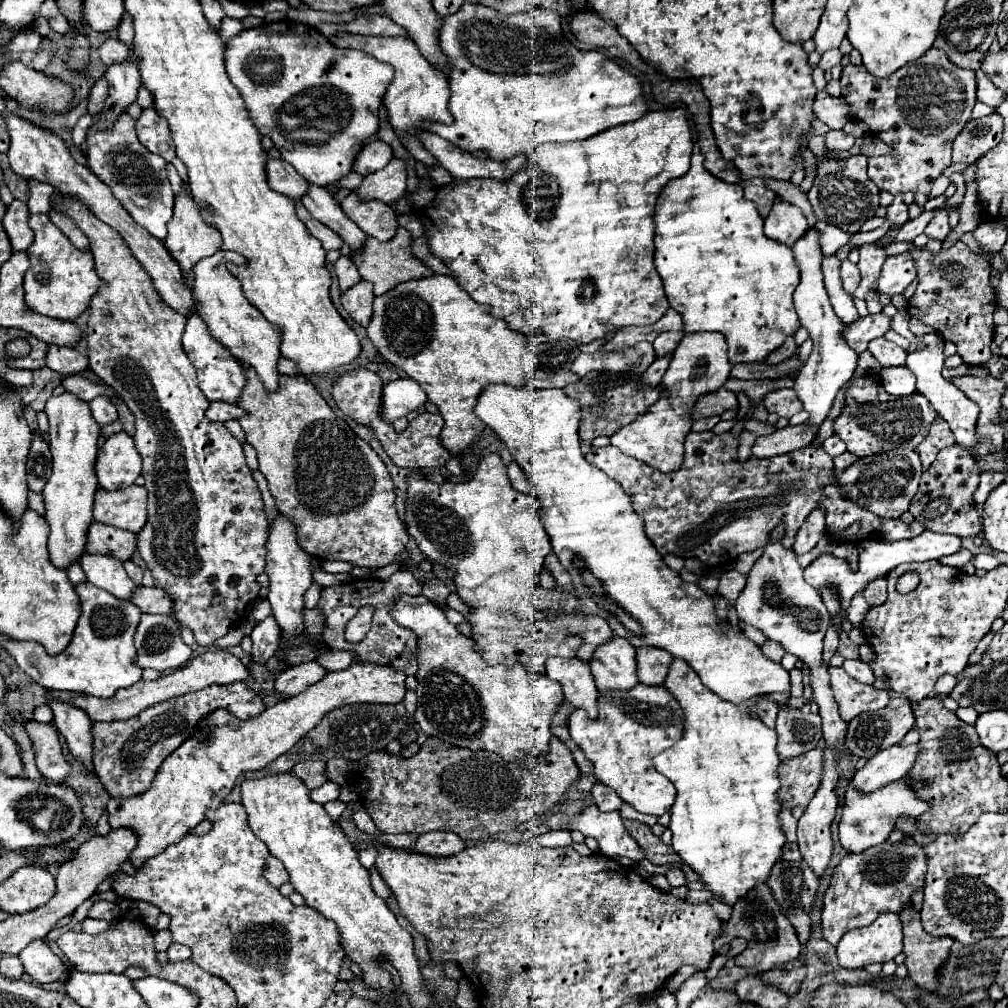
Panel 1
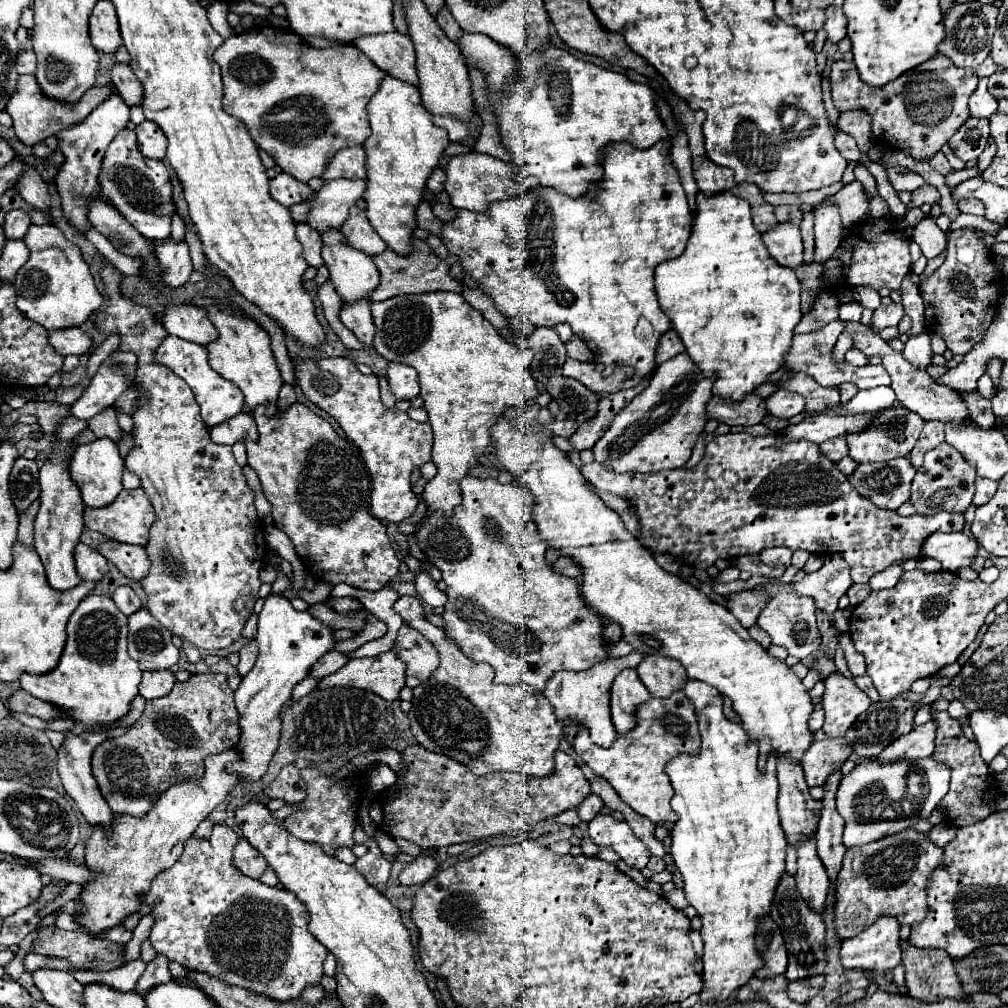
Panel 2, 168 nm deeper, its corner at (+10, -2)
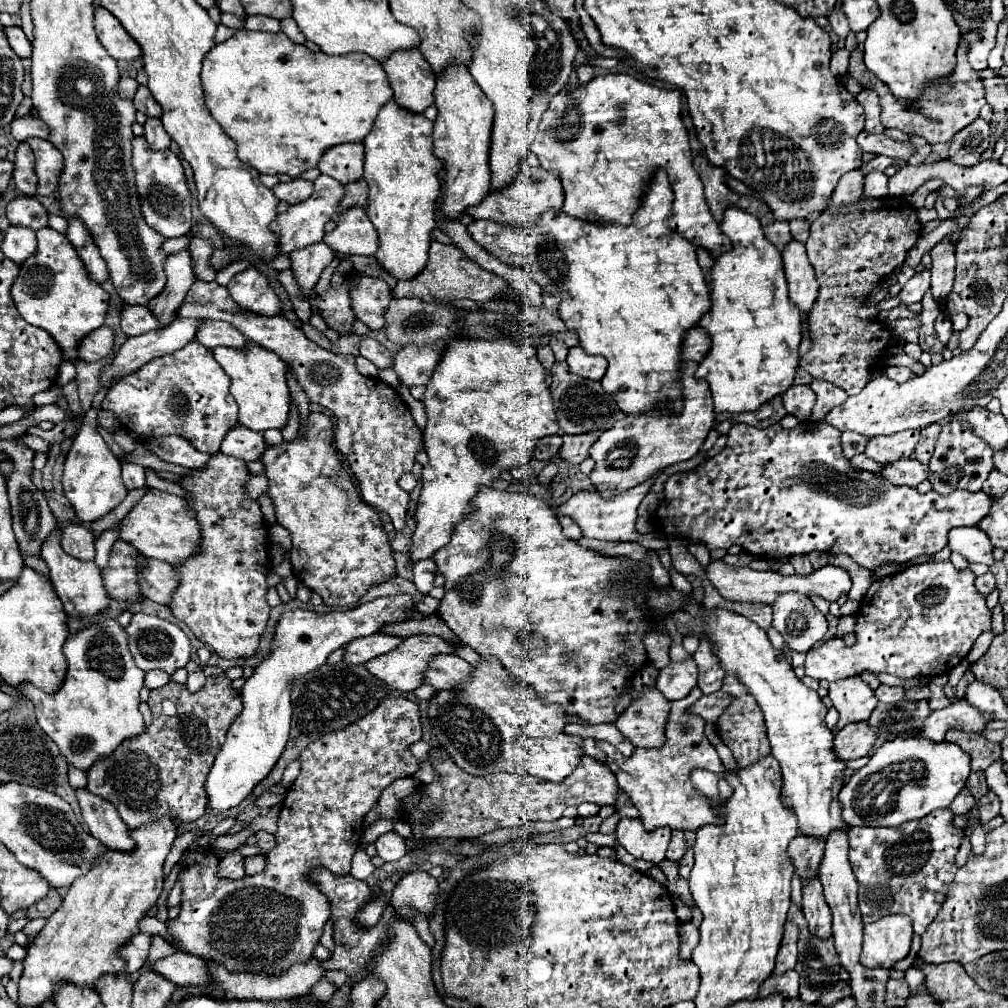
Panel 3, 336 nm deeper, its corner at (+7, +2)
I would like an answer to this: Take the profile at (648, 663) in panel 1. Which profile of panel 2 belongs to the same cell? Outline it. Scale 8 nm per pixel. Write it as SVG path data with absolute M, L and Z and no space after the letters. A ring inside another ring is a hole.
M648 655L636 667L636 671L654 697L670 697L672 693L680 691L688 681L682 663L662 655Z

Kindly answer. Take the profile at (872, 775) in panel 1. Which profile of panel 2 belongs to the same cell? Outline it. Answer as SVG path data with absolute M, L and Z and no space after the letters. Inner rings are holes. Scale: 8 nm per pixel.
M928 721L916 729L912 729L906 737L898 737L894 745L886 747L876 761L898 761L902 757L922 759L934 753L934 739L936 739L936 721Z

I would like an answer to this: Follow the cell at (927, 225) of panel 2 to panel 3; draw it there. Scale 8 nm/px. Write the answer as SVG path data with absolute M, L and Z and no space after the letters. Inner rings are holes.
M943 237L937 245L933 245L931 253L931 291L935 301L943 303L953 287L953 271L955 271L955 251L947 237Z

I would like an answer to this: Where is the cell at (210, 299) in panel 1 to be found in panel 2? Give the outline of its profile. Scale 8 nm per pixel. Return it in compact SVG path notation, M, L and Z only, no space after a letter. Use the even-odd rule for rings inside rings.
M210 309L208 317L214 321L214 325L218 325L220 331L218 341L214 341L214 345L208 345L210 367L242 391L244 405L248 407L244 409L244 413L252 413L258 405L264 405L266 417L274 417L282 377L270 349L268 333L256 321L244 315L232 315L230 309Z

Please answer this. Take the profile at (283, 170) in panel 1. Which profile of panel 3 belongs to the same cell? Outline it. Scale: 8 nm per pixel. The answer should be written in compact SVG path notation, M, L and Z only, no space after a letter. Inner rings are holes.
M293 179L289 183L277 183L273 187L273 193L277 199L287 203L301 203L313 193L313 183L307 179Z

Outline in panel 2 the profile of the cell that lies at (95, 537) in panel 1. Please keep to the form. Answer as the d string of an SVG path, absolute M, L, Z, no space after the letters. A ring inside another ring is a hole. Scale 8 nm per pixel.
M106 541L104 545L100 545L100 553L114 563L120 573L132 581L142 581L148 571L150 571L150 559L146 555L146 551L142 547L134 547L134 545L122 545L116 541Z

